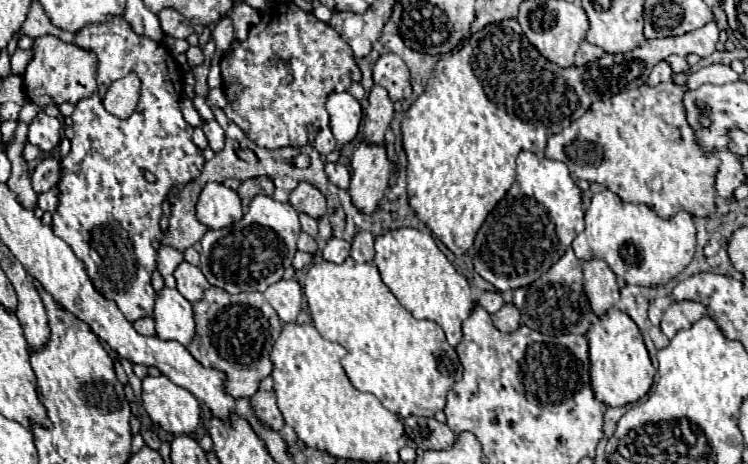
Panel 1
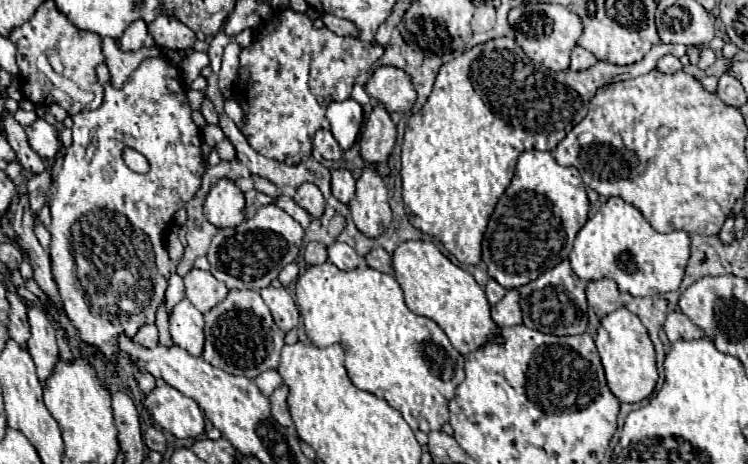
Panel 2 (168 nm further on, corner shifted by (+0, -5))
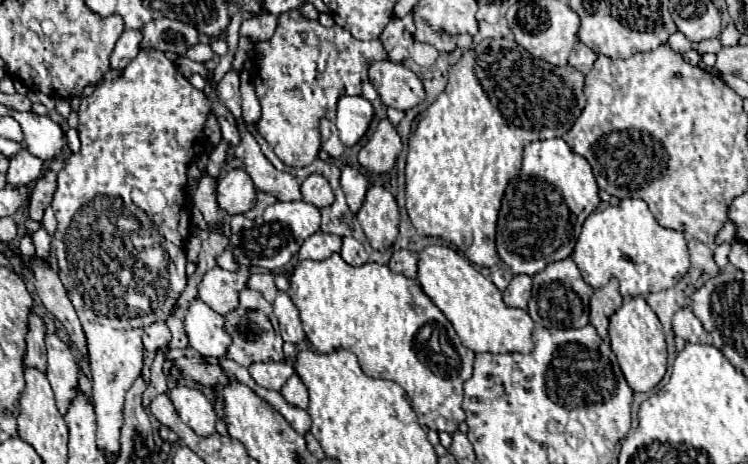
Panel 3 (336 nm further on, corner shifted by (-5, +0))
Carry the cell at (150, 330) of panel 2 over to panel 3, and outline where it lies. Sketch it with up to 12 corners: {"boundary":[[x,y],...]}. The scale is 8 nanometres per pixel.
{"boundary":[[163,321],[145,327],[147,351],[167,347],[171,331]]}

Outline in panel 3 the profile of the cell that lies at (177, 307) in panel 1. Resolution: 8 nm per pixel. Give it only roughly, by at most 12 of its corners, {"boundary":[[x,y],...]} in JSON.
{"boundary":[[201,299],[189,305],[185,331],[203,357],[225,357],[225,317]]}

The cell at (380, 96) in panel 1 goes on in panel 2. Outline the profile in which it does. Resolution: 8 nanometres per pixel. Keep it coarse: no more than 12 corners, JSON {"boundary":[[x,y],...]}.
{"boundary":[[382,104],[374,106],[360,136],[366,164],[388,158],[396,126]]}

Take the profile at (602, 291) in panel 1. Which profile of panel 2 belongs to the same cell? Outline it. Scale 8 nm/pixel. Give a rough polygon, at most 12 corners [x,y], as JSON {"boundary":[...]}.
{"boundary":[[590,280],[586,288],[590,330],[622,308],[614,280]]}

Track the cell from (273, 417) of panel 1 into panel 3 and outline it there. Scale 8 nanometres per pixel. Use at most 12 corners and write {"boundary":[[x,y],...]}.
{"boundary":[[297,373],[281,389],[291,405],[307,409],[309,393]]}

